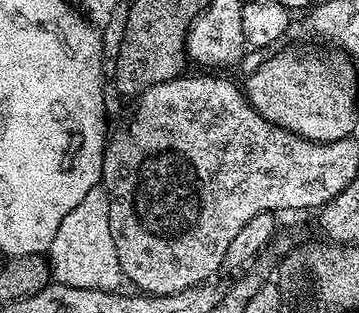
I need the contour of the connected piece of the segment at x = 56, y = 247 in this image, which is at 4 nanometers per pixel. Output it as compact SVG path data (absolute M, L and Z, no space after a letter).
M96 186L81 200L79 205L63 217L47 252L52 278L72 288L95 289L96 291L118 290L123 283L118 254L110 229L110 203L104 188Z

